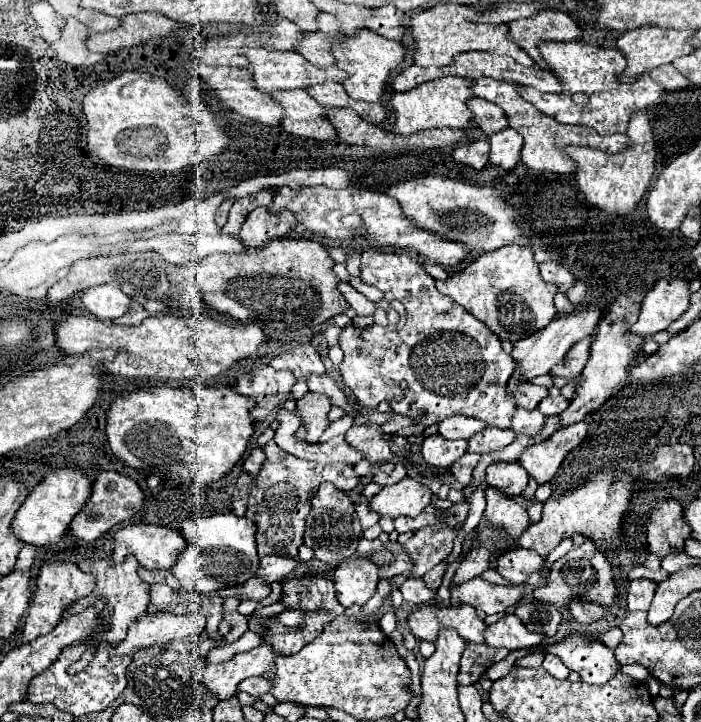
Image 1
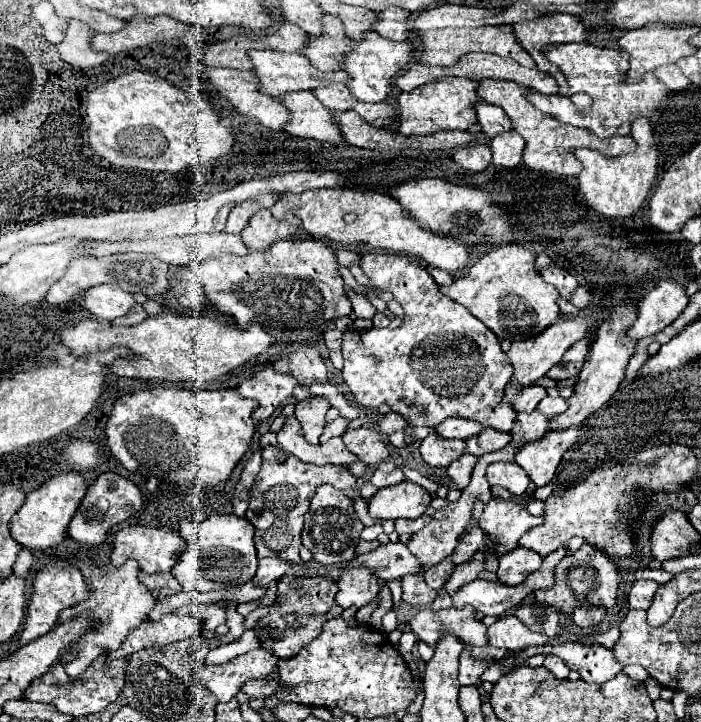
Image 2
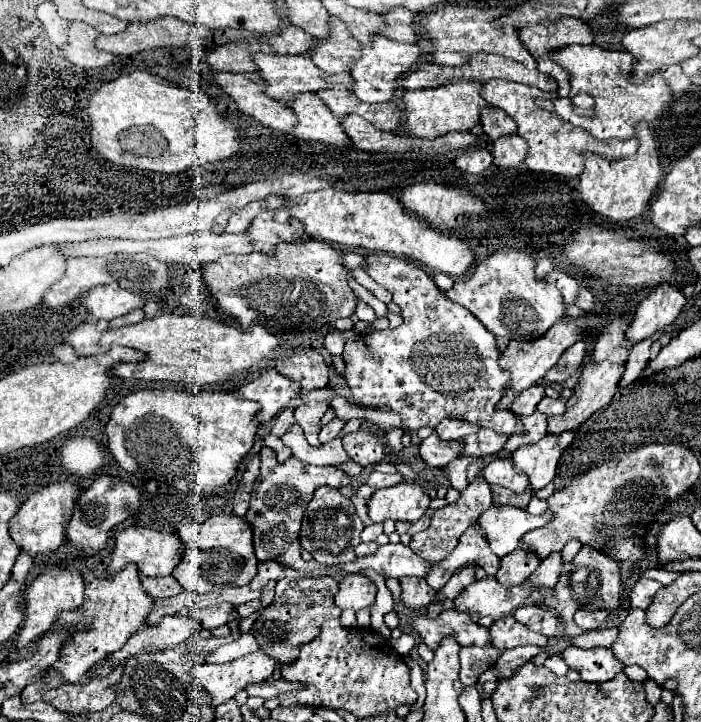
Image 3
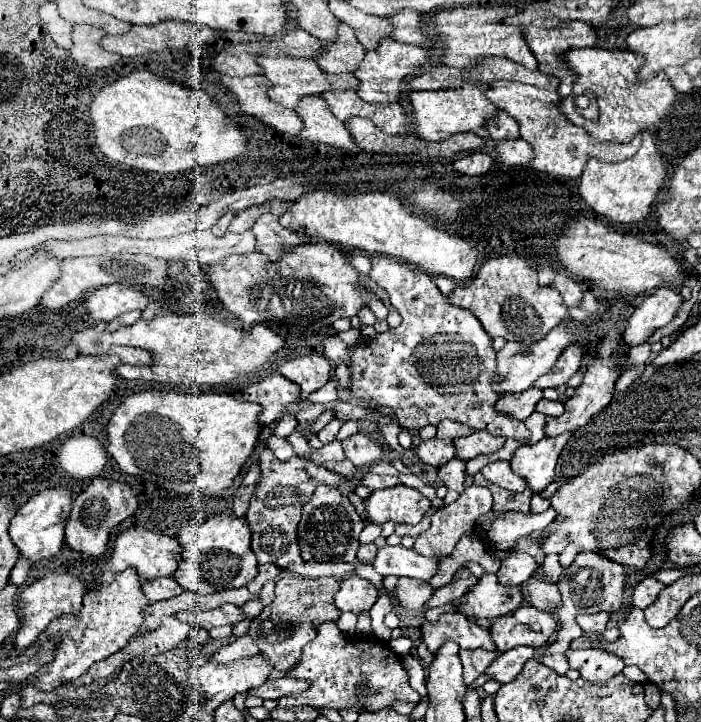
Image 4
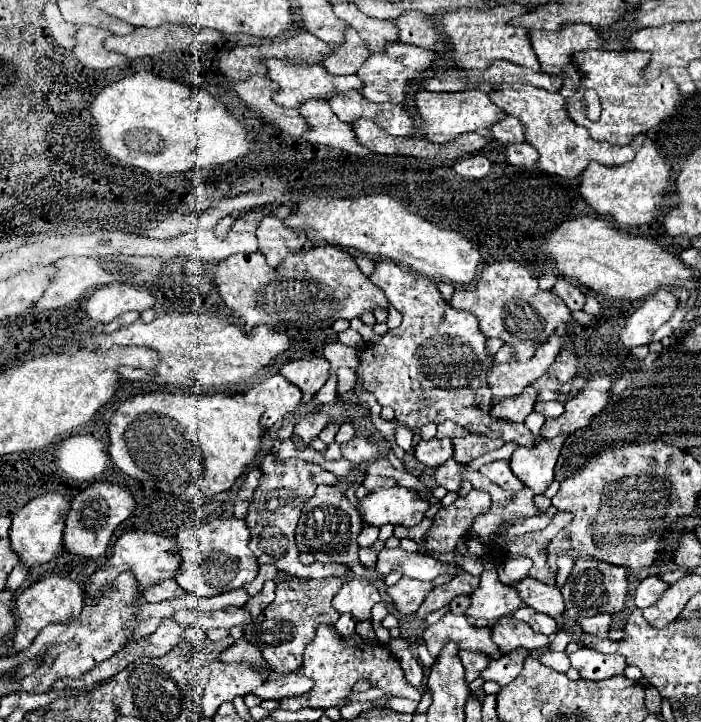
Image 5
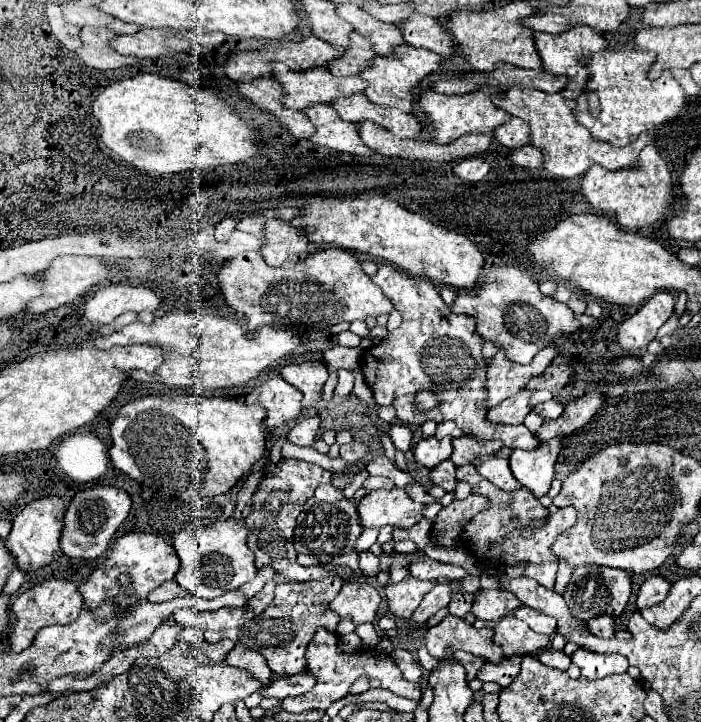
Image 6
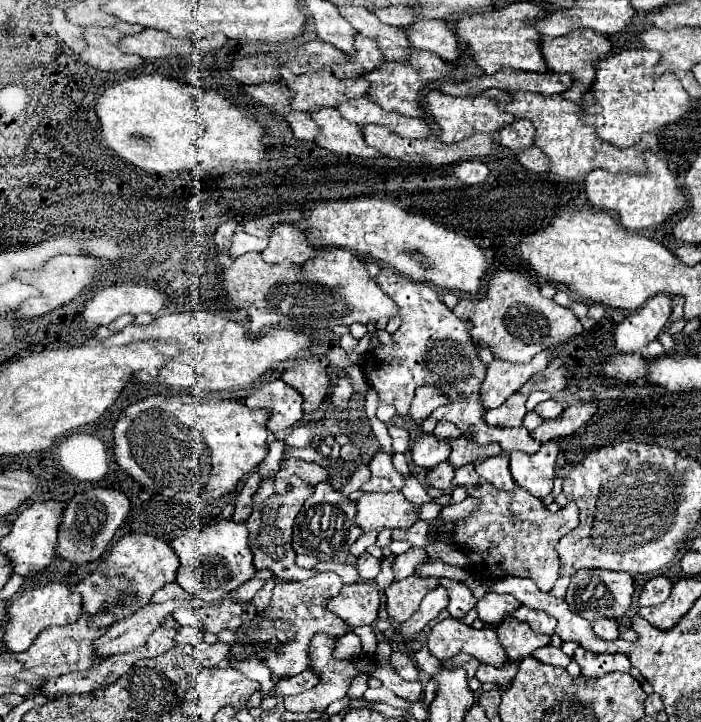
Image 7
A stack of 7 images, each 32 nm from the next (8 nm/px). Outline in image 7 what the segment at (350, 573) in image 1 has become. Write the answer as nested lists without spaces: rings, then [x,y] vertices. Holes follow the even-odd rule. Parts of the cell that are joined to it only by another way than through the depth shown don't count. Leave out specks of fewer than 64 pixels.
[[[348,584],[342,586],[340,594],[328,602],[328,610],[332,610],[338,618],[342,618],[348,626],[366,626],[378,618],[380,592],[372,584]]]

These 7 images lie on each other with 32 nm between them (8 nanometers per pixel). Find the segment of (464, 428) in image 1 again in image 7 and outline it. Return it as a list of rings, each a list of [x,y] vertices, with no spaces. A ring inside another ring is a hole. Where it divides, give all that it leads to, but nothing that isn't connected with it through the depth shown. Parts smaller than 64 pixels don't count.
[[[438,422],[434,434],[440,436],[440,440],[444,440],[444,438],[450,440],[450,438],[458,438],[460,436],[460,430],[456,430],[456,426],[452,426],[448,422]]]

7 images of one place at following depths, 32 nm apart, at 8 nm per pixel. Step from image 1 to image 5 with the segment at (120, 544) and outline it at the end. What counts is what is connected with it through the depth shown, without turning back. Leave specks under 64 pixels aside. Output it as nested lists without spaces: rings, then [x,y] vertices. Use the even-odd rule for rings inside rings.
[[[130,530],[130,532],[122,534],[116,540],[116,544],[112,548],[112,556],[104,564],[104,570],[112,578],[108,578],[106,584],[102,584],[102,586],[110,586],[114,576],[130,570],[134,574],[134,578],[136,578],[140,594],[144,594],[144,590],[152,588],[154,584],[158,584],[162,580],[168,580],[168,578],[174,578],[178,566],[180,566],[180,556],[178,556],[178,550],[176,550],[176,542],[172,538],[164,538],[160,534],[142,532],[142,530]]]

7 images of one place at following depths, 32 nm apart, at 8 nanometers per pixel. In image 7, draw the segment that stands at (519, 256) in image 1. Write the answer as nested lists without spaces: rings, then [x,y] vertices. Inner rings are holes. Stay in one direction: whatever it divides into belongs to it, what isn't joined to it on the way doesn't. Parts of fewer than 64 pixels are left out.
[[[518,270],[494,272],[492,276],[488,276],[488,292],[484,298],[460,300],[452,312],[460,320],[468,320],[474,344],[478,344],[480,348],[490,348],[496,358],[506,360],[506,362],[528,362],[534,354],[562,346],[568,340],[572,340],[574,336],[580,336],[584,332],[580,320],[568,308],[558,306],[554,300],[542,298],[534,280],[526,272],[518,272]]]

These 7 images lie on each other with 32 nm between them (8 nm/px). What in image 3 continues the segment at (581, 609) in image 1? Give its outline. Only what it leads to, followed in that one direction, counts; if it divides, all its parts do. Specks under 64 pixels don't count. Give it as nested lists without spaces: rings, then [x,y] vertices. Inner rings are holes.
[[[580,610],[580,612],[574,616],[574,622],[576,622],[582,630],[586,630],[586,632],[588,632],[588,630],[602,630],[606,616],[608,616],[606,610],[598,610],[598,612]]]

